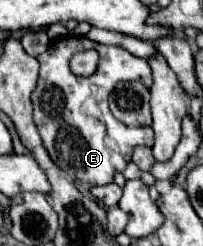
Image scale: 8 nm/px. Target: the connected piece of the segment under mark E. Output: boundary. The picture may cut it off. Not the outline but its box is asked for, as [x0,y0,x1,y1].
[32,36,152,186]

